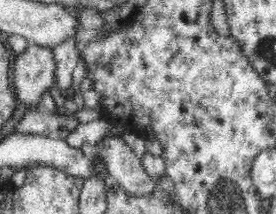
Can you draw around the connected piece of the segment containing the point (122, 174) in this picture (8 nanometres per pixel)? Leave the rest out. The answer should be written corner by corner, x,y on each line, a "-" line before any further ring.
111,136
94,144
83,143
80,148
90,160
103,163
109,176
128,194
151,195
158,191
159,186
146,174
140,158
122,137

